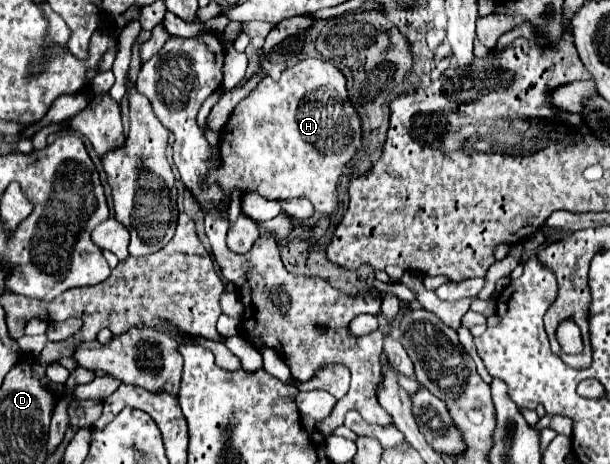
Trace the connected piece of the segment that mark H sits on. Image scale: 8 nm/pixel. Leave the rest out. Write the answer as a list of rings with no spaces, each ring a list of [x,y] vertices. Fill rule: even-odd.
[[[308,58],[292,68],[286,68],[280,80],[264,76],[248,94],[248,98],[244,98],[234,108],[220,136],[220,154],[224,168],[214,170],[210,178],[222,186],[228,198],[234,188],[240,188],[242,192],[254,190],[268,200],[308,198],[318,214],[332,214],[338,206],[336,184],[340,170],[354,158],[360,146],[360,116],[350,104],[344,74],[336,66],[332,66],[332,62],[326,62],[322,58]]]

